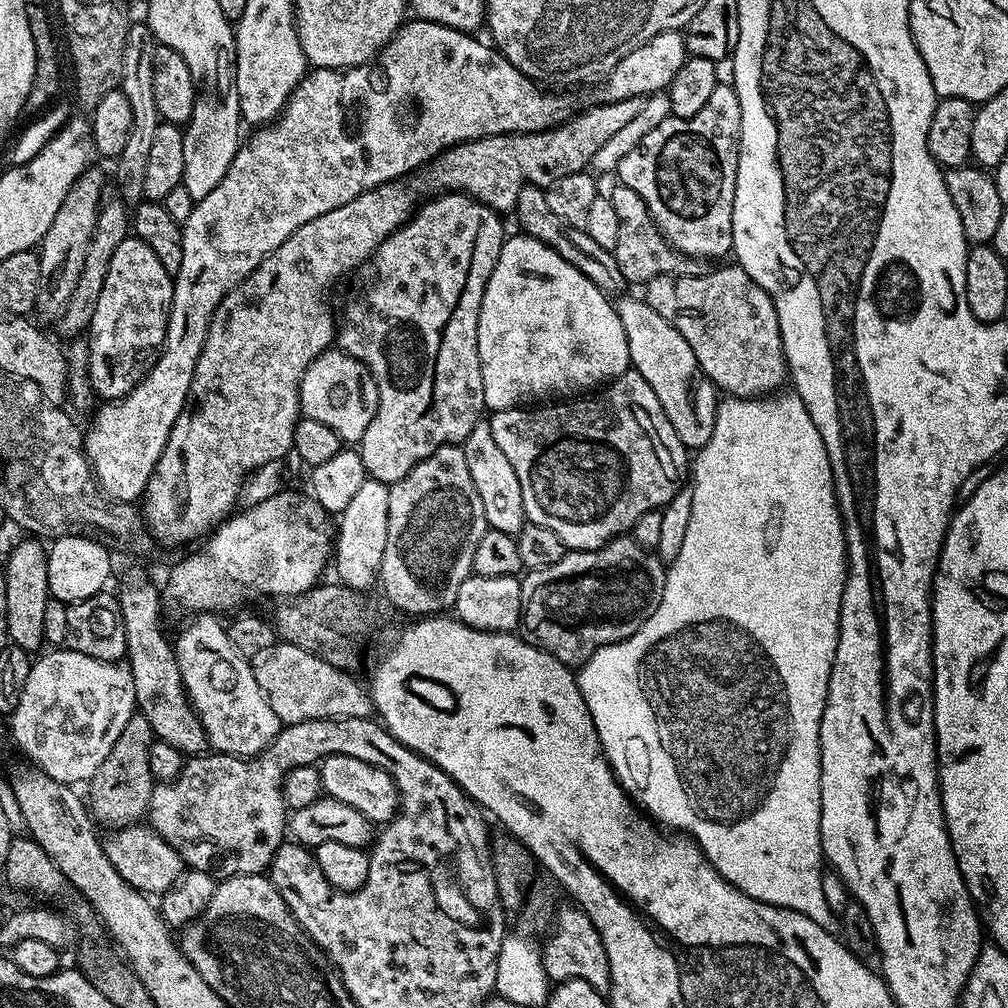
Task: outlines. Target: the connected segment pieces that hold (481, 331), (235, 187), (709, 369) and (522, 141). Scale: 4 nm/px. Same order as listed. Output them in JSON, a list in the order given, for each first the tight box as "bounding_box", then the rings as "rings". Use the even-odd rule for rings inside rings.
[{"bounding_box":[478,235,629,409],"rings":[[[517,235],[505,239],[498,262],[486,282],[478,314],[478,358],[481,360],[485,408],[489,404],[497,404],[499,409],[518,408],[533,402],[572,398],[599,389],[629,371],[626,330],[622,330],[615,303],[604,297],[604,288],[580,273],[550,245],[532,236]]]},{"bounding_box":[84,68,421,502],"rings":[[[312,68],[305,74],[300,85],[292,91],[283,112],[267,126],[257,127],[253,131],[256,133],[241,143],[222,182],[193,203],[190,218],[182,226],[182,266],[174,274],[168,333],[156,357],[156,365],[130,395],[105,403],[92,429],[89,432],[87,429],[84,436],[84,451],[88,453],[88,463],[92,465],[96,481],[115,500],[136,502],[143,497],[150,474],[170,438],[170,430],[174,422],[178,422],[178,414],[182,414],[194,378],[194,366],[198,366],[208,327],[222,298],[236,289],[271,252],[278,250],[298,226],[306,226],[306,222],[330,210],[338,210],[338,206],[346,206],[346,202],[364,192],[421,167],[416,161],[416,136],[412,136],[412,132],[408,132],[392,152],[376,152],[376,128],[380,128],[380,124],[344,124],[344,71],[342,68]]]},{"bounding_box":[646,267,790,398],"rings":[[[713,267],[704,276],[659,276],[646,286],[646,299],[678,330],[678,334],[682,334],[682,338],[686,338],[686,342],[690,342],[698,366],[721,393],[732,398],[764,398],[783,389],[790,376],[778,314],[766,290],[762,290],[744,268],[731,267]]]},{"bounding_box":[496,97,645,214],"rings":[[[645,97],[626,98],[622,102],[593,104],[576,113],[572,119],[556,128],[541,132],[507,132],[496,140],[496,207],[501,214],[511,213],[518,202],[524,184],[547,190],[554,182],[575,172],[583,172],[591,165],[594,154],[618,130],[624,129],[642,111]]]}]

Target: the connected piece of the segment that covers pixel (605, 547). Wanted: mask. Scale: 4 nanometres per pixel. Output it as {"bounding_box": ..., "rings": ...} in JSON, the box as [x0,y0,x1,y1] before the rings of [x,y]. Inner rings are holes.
{"bounding_box":[520,534,666,666],"rings":[[[625,534],[616,536],[613,540],[609,540],[607,544],[603,544],[598,550],[590,550],[589,552],[578,552],[575,550],[565,551],[564,557],[558,562],[554,562],[545,568],[537,568],[527,573],[528,577],[520,580],[520,589],[522,590],[522,606],[520,607],[520,627],[522,638],[528,644],[540,648],[543,652],[549,652],[554,658],[558,658],[558,662],[569,666],[582,666],[590,657],[596,653],[602,646],[607,644],[617,644],[626,638],[630,638],[642,626],[642,622],[646,622],[646,618],[650,618],[650,614],[654,614],[654,610],[660,601],[660,595],[664,589],[664,578],[666,568],[659,559],[652,558],[648,564],[649,553],[646,549],[639,545],[631,535]]]}

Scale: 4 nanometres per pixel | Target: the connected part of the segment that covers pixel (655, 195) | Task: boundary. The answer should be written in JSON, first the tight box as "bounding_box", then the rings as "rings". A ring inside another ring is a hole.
{"bounding_box":[618,83,740,261],"rings":[[[717,83],[710,102],[690,118],[669,115],[626,158],[622,158],[618,169],[619,183],[630,186],[650,210],[652,220],[664,235],[664,241],[683,256],[711,261],[712,256],[729,255],[732,252],[732,211],[734,190],[740,157],[740,103],[736,89],[731,83]]]}

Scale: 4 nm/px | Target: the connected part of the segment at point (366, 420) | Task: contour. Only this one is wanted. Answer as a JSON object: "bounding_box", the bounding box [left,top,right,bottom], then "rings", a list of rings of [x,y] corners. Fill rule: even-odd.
{"bounding_box":[301,351,379,445],"rings":[[[342,351],[323,352],[314,362],[310,362],[306,374],[302,374],[301,413],[322,422],[322,426],[330,426],[330,430],[334,430],[334,434],[338,434],[345,445],[359,445],[362,434],[366,434],[366,426],[370,426],[370,418],[376,416],[379,405],[378,386],[368,367]]]}

